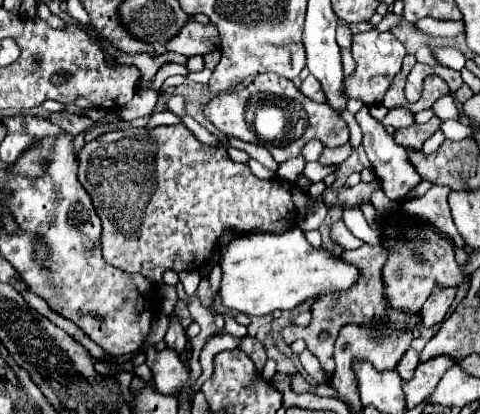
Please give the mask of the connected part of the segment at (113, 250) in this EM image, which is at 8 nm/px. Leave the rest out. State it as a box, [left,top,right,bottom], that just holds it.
[79,124,311,286]

